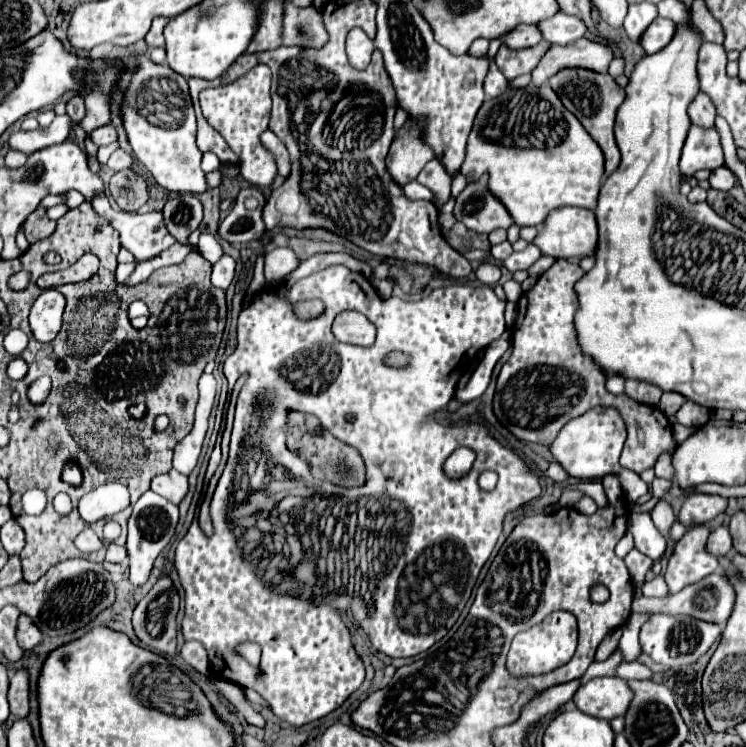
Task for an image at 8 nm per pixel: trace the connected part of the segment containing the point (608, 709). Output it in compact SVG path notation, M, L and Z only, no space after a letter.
M617 676L593 678L579 686L579 690L573 694L573 702L589 716L613 720L627 712L631 704L631 690L627 682Z

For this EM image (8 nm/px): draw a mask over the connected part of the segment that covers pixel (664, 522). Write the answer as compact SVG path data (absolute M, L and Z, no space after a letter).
M659 500L655 504L655 508L651 510L651 516L653 516L653 522L655 526L663 532L663 536L667 538L667 550L665 550L665 560L671 558L671 550L675 546L675 540L671 538L671 526L675 524L675 514L673 514L673 508L665 502L665 500Z

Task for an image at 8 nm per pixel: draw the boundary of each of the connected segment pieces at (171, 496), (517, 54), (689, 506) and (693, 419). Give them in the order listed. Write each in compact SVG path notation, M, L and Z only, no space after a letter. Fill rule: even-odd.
M175 468L169 470L167 474L161 474L161 476L155 476L153 482L151 482L151 490L157 492L159 496L167 498L169 502L173 504L179 504L187 490L189 490L189 482L187 482L187 476L177 472Z
M541 42L539 46L533 46L529 50L509 50L501 46L495 56L495 64L509 80L513 80L521 74L531 72L539 62L539 54L543 54L547 48L549 48L547 42Z
M691 494L685 498L677 520L691 528L697 524L707 524L711 522L717 514L725 512L727 508L727 498L721 496L709 496L709 494Z
M685 402L679 408L679 412L675 414L675 418L683 426L695 426L695 428L699 428L699 426L703 426L703 424L709 422L709 410L703 408L703 406L699 406L699 404L695 404L695 402Z

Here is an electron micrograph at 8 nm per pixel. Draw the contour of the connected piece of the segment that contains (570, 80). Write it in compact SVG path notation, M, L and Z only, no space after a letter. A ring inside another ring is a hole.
M583 68L561 70L559 74L555 74L549 80L549 84L557 92L557 96L561 98L563 106L577 116L577 120L583 124L583 128L591 134L591 138L603 150L603 156L605 156L605 176L615 172L617 166L619 166L621 154L619 154L619 148L615 144L613 122L615 122L617 108L623 102L623 88L619 88L609 74L597 74L597 72L583 70Z

